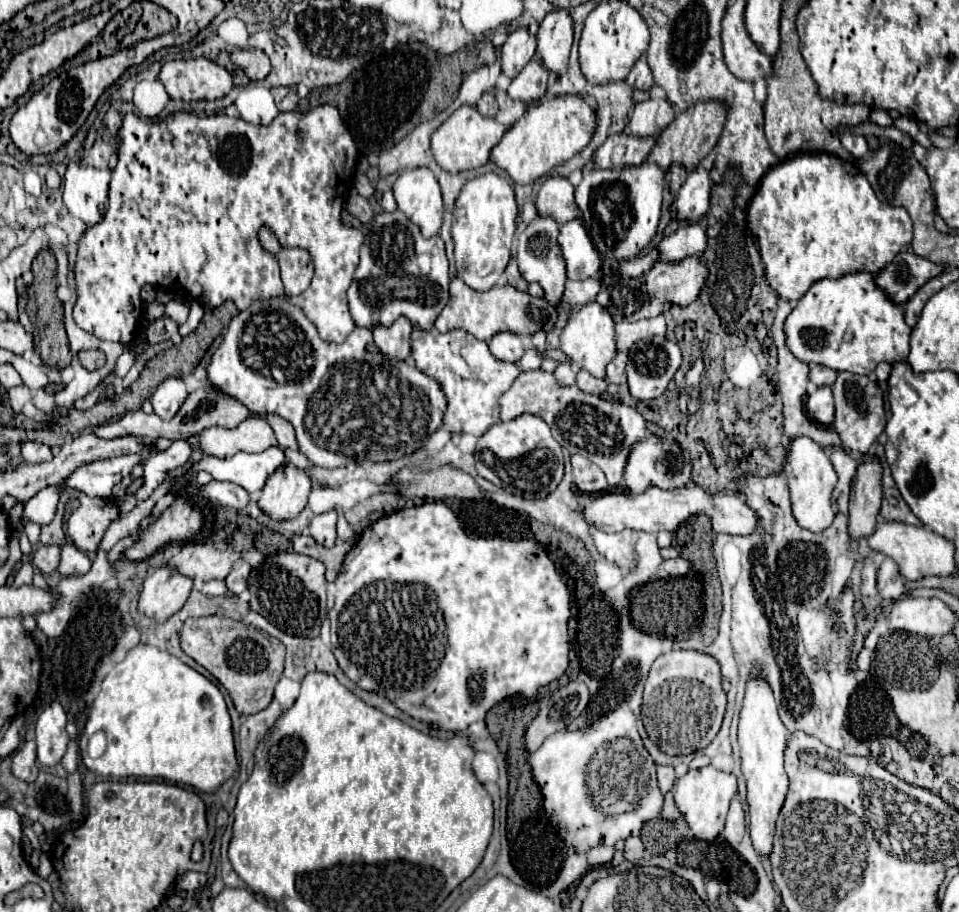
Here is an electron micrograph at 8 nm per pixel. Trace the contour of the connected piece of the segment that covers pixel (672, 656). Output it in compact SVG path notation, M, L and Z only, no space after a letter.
M672 650L654 660L642 696L642 722L648 738L664 754L686 756L714 740L726 710L726 694L720 680L718 662L700 652Z

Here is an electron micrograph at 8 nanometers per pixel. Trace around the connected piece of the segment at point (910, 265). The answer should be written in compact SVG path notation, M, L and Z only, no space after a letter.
M900 252L888 266L874 274L874 284L878 284L894 304L906 304L922 284L942 272L942 266L936 266L914 252Z

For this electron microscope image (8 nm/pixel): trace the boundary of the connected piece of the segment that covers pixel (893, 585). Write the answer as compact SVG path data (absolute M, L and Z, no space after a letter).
M884 558L882 566L878 568L878 592L880 592L880 598L884 598L886 602L898 600L906 592L904 578L898 574L898 566L890 558Z

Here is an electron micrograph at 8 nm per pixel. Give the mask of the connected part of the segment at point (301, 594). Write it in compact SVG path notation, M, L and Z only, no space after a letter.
M296 552L276 554L252 570L248 588L252 594L250 608L282 632L300 638L316 638L320 634L322 620L326 618L326 580L320 560Z

